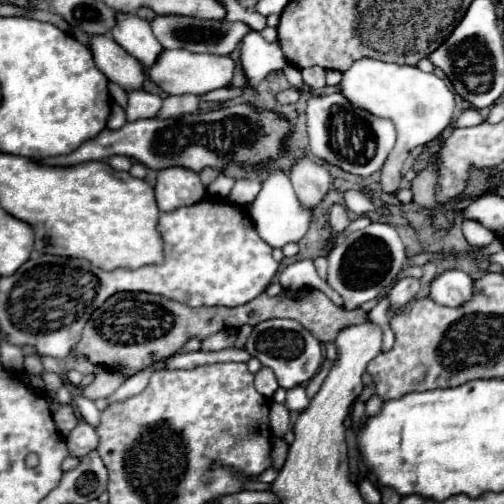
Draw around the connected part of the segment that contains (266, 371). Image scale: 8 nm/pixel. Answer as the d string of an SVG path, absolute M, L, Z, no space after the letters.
M261 367L257 373L255 373L255 389L271 399L273 393L277 391L277 379L275 379L275 373L269 369L269 367Z

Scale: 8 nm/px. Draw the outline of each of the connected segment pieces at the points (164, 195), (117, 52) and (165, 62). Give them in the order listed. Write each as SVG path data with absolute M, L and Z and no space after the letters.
M169 167L169 171L157 173L155 197L159 211L169 213L185 205L193 205L205 197L207 189L199 175L185 171L185 167Z
M93 35L89 49L93 53L95 65L103 75L123 87L125 91L141 91L145 85L145 69L133 59L121 45L117 45L109 35Z
M163 51L161 59L147 73L167 95L205 95L207 91L231 85L235 67L237 63L231 57L189 55L189 51Z

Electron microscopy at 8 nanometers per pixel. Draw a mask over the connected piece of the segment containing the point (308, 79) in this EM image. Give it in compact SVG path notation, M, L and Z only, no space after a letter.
M309 67L309 69L301 69L301 73L303 73L303 81L311 89L325 87L325 69L321 69L321 67Z

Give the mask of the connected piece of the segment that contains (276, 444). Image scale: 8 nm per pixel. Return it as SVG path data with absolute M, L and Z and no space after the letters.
M273 437L271 439L271 467L273 469L281 469L283 463L285 463L285 457L287 457L287 443L283 439L277 439Z

